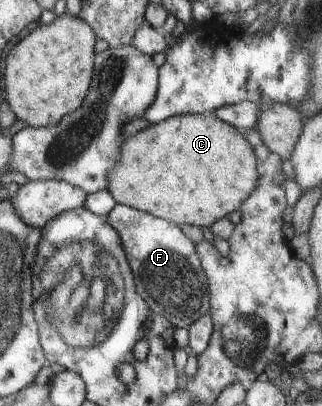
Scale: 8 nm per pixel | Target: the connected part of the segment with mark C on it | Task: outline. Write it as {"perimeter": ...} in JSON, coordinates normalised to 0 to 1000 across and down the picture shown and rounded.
{"perimeter":[[[658,276],[540,281],[466,305],[416,333],[388,335],[370,374],[370,397],[332,431],[329,466],[360,502],[404,507],[556,557],[584,549],[637,562],[683,534],[739,517],[801,441],[783,360],[727,310],[677,293]]]}

